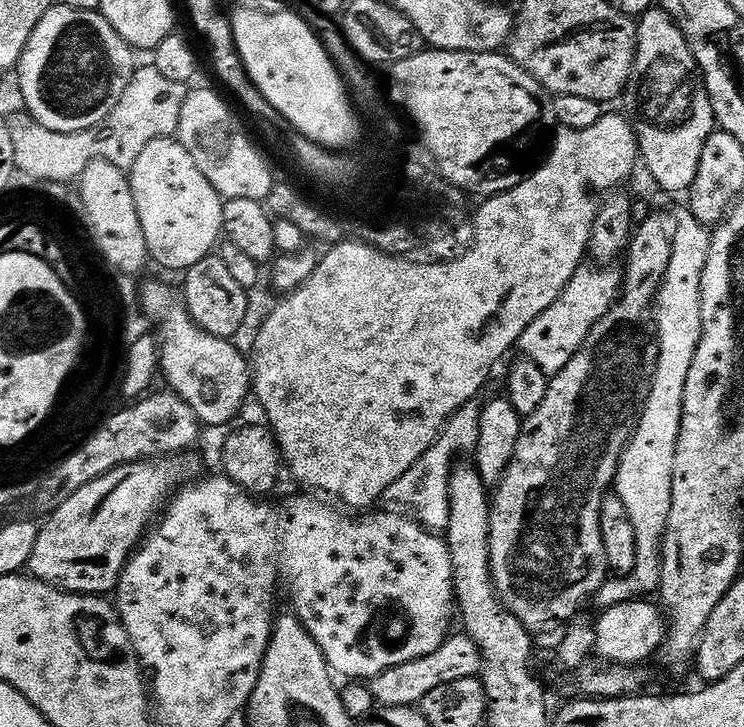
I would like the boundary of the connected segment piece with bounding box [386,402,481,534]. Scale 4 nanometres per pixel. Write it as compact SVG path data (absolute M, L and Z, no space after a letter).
M476 402L459 408L449 418L447 426L440 431L440 437L433 442L430 450L426 450L426 454L422 454L422 458L418 462L414 462L414 466L410 466L410 470L406 470L406 474L402 474L402 478L398 478L398 482L394 482L394 486L390 486L387 490L387 499L390 498L396 503L393 505L407 510L424 525L425 529L437 534L443 533L450 522L448 495L450 494L452 471L460 458L456 456L462 455L463 452L475 453L478 446L480 409L481 405Z

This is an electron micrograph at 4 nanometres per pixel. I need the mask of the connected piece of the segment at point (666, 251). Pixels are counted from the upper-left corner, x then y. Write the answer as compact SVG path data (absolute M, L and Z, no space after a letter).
M656 214L649 215L647 220L639 221L638 227L635 229L632 242L628 246L626 253L626 261L628 260L628 273L625 271L622 276L622 291L620 299L616 305L602 317L596 324L596 329L588 335L588 341L578 350L578 354L574 354L574 358L570 358L570 362L556 376L551 377L548 381L548 389L546 390L546 398L542 398L542 406L538 406L538 410L534 410L534 414L530 414L523 421L520 429L520 437L518 438L518 446L514 450L514 458L510 462L510 466L504 475L504 481L495 489L494 495L491 497L492 517L490 518L490 546L491 546L491 574L494 578L496 591L499 592L501 600L504 601L506 607L518 617L525 627L529 630L537 630L536 628L544 628L547 624L560 624L572 622L581 615L580 607L584 603L591 601L595 597L596 592L609 579L610 569L608 559L606 558L606 546L602 538L602 522L600 521L600 507L604 501L604 497L609 495L610 489L613 487L616 479L616 471L619 468L619 460L622 458L623 450L621 445L624 443L624 437L631 431L632 420L635 419L636 411L640 408L641 400L644 400L644 393L648 391L648 378L652 373L652 364L655 361L656 352L652 345L652 337L655 335L654 330L648 330L648 320L653 319L649 313L651 308L650 302L660 291L664 284L664 279L668 273L670 266L670 258L672 257L672 232L670 224Z

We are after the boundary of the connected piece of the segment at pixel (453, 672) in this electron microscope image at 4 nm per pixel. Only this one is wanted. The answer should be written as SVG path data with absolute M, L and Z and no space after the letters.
M466 634L449 635L447 640L434 650L434 654L426 654L426 658L414 658L414 662L402 662L402 666L394 666L382 674L371 677L372 696L377 705L390 706L419 706L422 698L430 694L430 690L438 690L446 682L458 682L461 678L477 678L484 671L484 655L478 646Z

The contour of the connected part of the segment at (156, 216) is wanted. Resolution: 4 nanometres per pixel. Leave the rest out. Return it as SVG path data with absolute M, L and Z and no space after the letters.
M179 139L150 142L150 146L138 154L138 162L130 169L130 179L138 222L142 222L148 254L155 263L157 260L162 267L184 274L213 255L222 240L225 201L218 190L206 182L206 174L198 170L198 162L186 154Z

